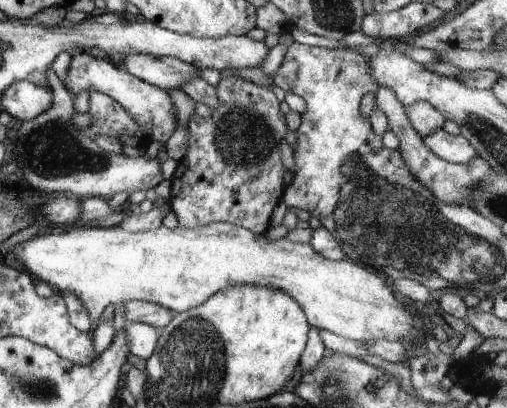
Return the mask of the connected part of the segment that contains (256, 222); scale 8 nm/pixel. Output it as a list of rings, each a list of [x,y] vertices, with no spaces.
[[[223,75],[214,86],[218,93],[218,107],[210,113],[210,117],[192,115],[188,121],[188,151],[168,173],[171,185],[169,206],[179,225],[184,228],[224,222],[244,227],[256,235],[266,234],[270,229],[272,212],[276,205],[283,201],[282,196],[286,188],[282,182],[286,168],[280,159],[278,145],[288,133],[288,125],[280,109],[281,101],[278,101],[268,88],[235,75]]]

